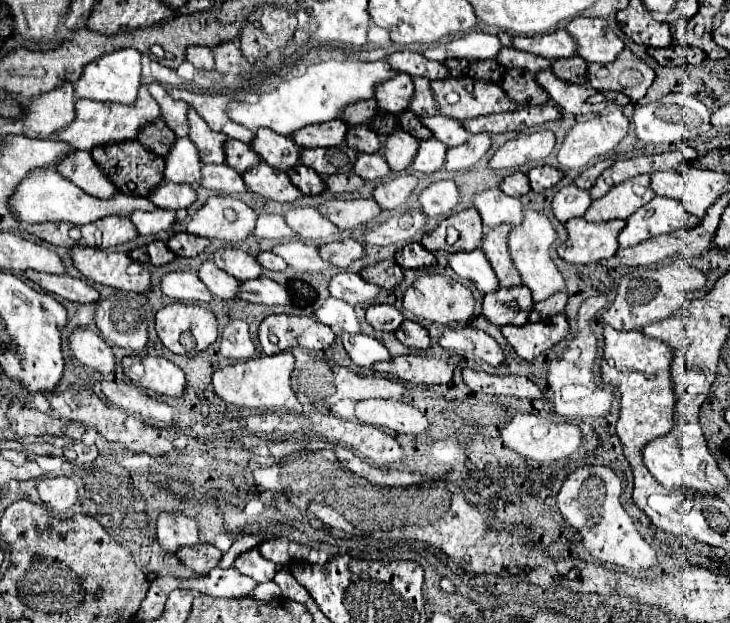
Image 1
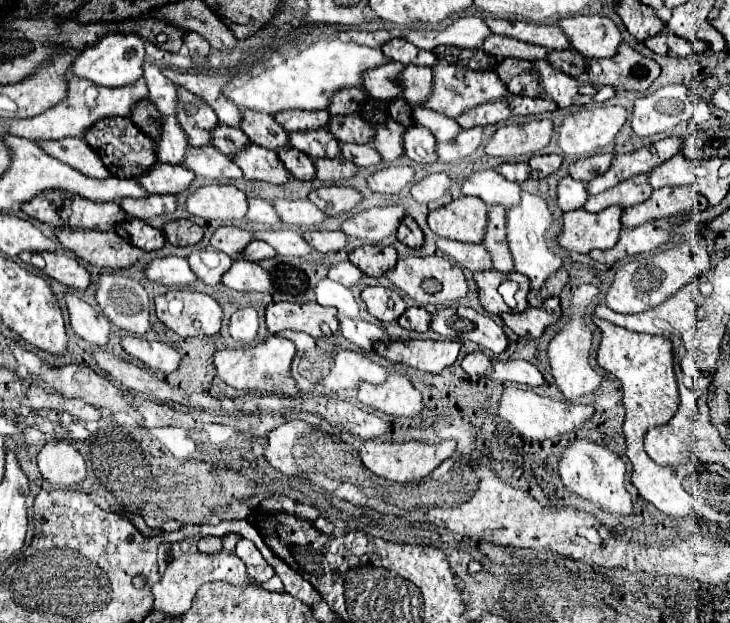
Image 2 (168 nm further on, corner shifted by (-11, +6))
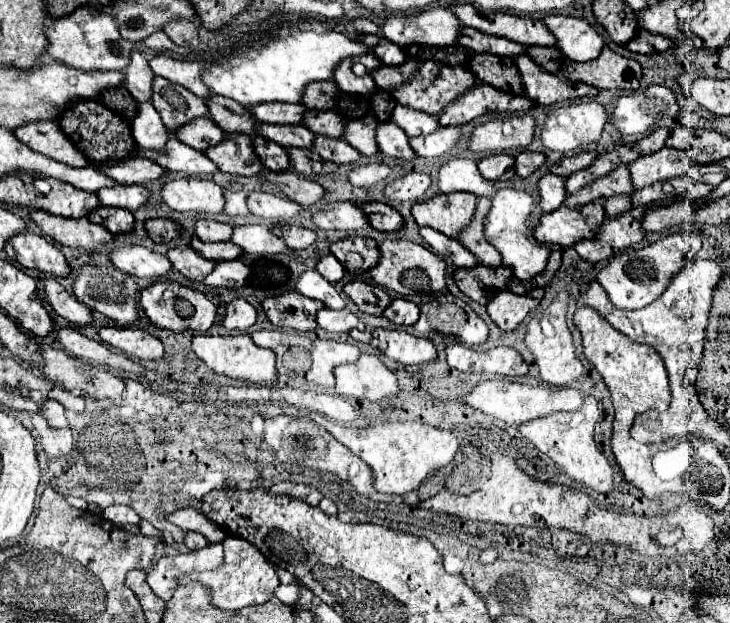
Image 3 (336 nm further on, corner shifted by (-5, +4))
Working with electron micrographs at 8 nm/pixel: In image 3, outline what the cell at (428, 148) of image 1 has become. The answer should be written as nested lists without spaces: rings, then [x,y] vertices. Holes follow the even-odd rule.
[[[381,122],[375,134],[377,134],[375,136],[377,148],[381,154],[391,156],[391,158],[403,158],[403,160],[415,158],[415,152],[409,146],[409,136],[393,122]]]

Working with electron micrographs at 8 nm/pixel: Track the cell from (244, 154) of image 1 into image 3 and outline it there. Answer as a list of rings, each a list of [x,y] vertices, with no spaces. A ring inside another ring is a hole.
[[[207,116],[197,118],[195,122],[187,122],[187,126],[183,126],[183,130],[179,130],[179,134],[175,134],[179,142],[195,148],[195,150],[207,150],[209,146],[215,146],[217,142],[221,142],[225,138],[225,132],[215,126],[215,122]]]

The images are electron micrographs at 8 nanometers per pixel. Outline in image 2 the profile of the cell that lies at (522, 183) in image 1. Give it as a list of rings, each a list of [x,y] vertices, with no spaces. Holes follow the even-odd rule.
[[[519,162],[519,164],[501,164],[499,174],[503,174],[507,180],[513,180],[513,182],[519,182],[519,184],[525,182],[531,176],[529,164],[523,164],[523,162]]]

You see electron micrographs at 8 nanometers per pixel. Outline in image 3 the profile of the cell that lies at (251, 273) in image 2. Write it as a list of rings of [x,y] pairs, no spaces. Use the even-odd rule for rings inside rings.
[[[223,260],[215,264],[215,270],[207,274],[203,284],[239,288],[247,282],[247,276],[249,276],[249,270],[241,260]]]

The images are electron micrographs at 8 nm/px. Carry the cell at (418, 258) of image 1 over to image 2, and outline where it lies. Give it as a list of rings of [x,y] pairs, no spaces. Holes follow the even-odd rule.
[[[405,218],[405,220],[399,224],[397,238],[399,238],[399,242],[407,244],[409,248],[421,248],[423,242],[425,242],[423,232],[419,230],[419,226],[417,226],[411,218]]]

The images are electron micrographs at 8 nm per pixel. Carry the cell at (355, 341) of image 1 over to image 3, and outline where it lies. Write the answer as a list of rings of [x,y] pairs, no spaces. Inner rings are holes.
[[[321,308],[317,314],[317,324],[319,328],[327,330],[327,332],[349,332],[353,328],[357,330],[365,330],[365,324],[353,314],[353,312],[345,312],[345,310],[329,310],[329,308]]]

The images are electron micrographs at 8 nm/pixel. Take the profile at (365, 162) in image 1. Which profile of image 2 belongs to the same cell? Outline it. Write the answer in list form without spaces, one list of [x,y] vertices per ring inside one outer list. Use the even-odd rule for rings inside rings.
[[[341,144],[341,150],[343,150],[343,158],[355,162],[357,166],[377,166],[383,158],[379,152],[375,152],[375,148],[371,144]]]

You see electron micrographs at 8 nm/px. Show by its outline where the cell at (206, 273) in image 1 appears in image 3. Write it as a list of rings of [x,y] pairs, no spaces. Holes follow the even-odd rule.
[[[191,246],[171,248],[165,256],[173,262],[173,268],[187,276],[191,282],[201,282],[215,268],[213,260],[201,258]]]

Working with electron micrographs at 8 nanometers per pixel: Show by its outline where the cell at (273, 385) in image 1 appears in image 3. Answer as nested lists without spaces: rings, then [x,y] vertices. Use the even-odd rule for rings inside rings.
[[[239,334],[239,336],[195,336],[193,338],[193,352],[199,360],[203,360],[213,372],[225,374],[229,378],[247,380],[255,384],[271,384],[277,380],[275,370],[275,352],[255,346],[251,336]]]

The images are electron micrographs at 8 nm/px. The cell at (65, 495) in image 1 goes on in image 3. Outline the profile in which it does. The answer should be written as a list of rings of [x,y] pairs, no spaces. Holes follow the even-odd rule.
[[[33,414],[33,428],[35,428],[35,436],[41,440],[43,450],[49,456],[65,456],[71,452],[73,448],[73,436],[69,428],[53,428],[47,424],[47,420],[41,414]]]

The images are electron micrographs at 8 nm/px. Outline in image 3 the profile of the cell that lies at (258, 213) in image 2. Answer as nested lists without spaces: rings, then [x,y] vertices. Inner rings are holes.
[[[223,190],[225,194],[225,208],[223,212],[225,214],[231,214],[231,216],[247,216],[249,214],[249,208],[247,208],[247,194],[245,192],[231,192],[231,190]]]

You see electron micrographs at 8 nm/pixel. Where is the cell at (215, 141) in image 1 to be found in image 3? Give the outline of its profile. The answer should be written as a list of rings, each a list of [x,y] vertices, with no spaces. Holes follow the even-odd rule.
[[[155,76],[153,80],[151,104],[155,106],[155,110],[159,110],[167,130],[171,132],[187,124],[189,120],[207,114],[207,106],[201,98],[197,98],[187,88],[159,76]]]

